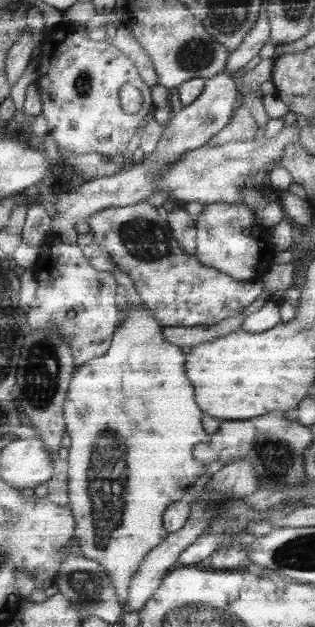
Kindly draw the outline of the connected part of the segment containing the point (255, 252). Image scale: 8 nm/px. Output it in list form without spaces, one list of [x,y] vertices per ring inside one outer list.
[[[217,202],[215,206],[203,206],[201,216],[195,220],[195,230],[195,258],[203,266],[229,274],[237,282],[255,282],[271,266],[275,254],[271,230],[263,230],[261,224],[257,224],[255,214],[247,204]]]

